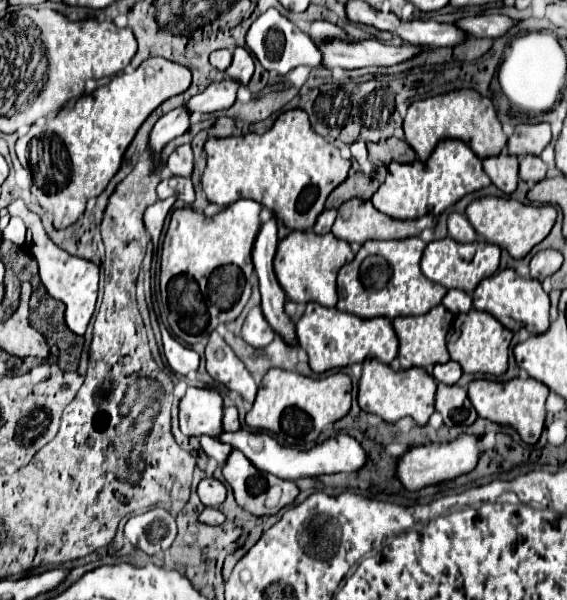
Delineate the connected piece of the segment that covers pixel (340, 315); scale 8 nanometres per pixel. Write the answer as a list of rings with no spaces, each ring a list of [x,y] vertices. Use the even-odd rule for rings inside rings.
[[[312,301],[306,305],[304,315],[296,323],[296,339],[298,345],[306,349],[314,373],[324,373],[328,369],[362,363],[366,357],[376,357],[382,359],[382,363],[390,363],[398,355],[398,337],[390,319],[360,319],[350,313],[338,311],[336,307],[328,309]]]

